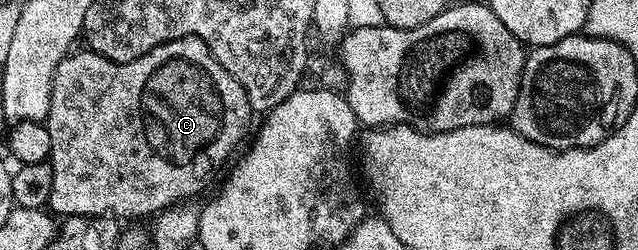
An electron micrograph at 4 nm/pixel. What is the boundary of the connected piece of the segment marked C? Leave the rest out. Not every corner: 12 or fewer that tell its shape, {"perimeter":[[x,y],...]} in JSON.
{"perimeter":[[198,38],[53,77],[48,209],[155,216],[241,142]]}

